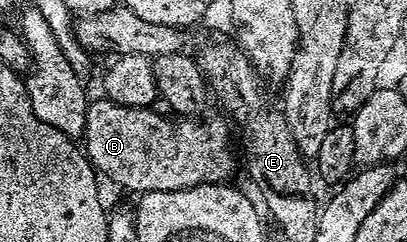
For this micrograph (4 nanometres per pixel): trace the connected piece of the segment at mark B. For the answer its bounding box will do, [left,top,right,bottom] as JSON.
[83,99,233,194]

